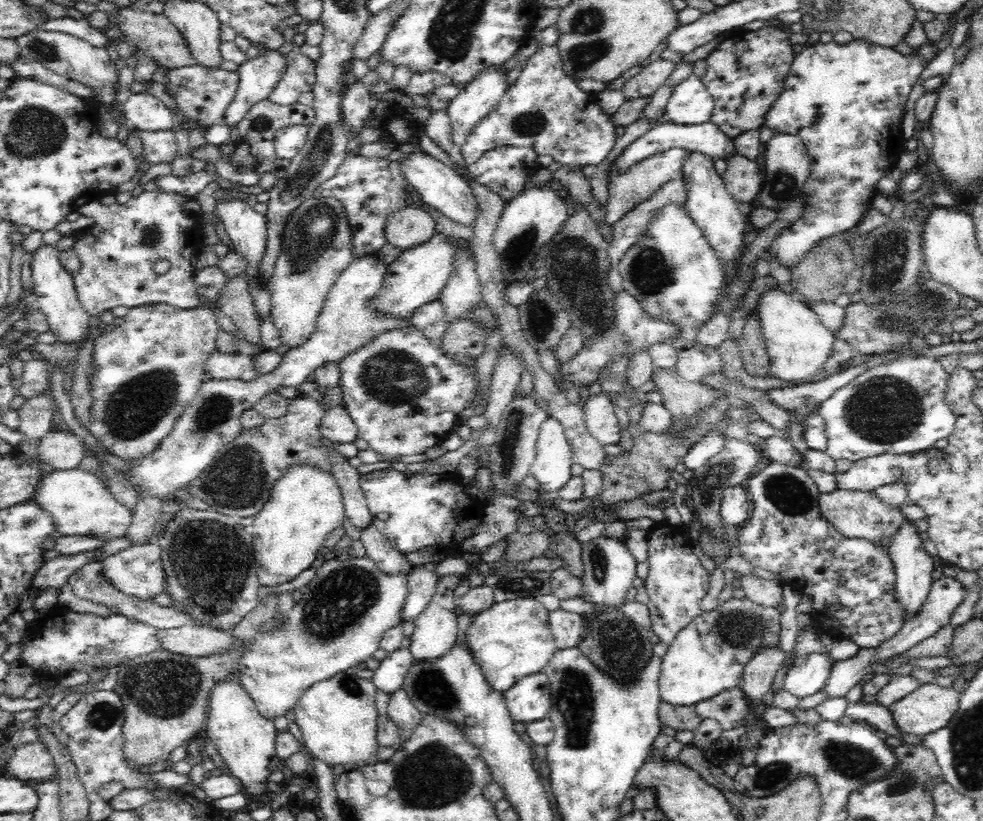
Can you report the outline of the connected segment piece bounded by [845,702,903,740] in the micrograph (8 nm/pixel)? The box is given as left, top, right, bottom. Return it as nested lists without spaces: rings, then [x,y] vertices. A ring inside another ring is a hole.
[[[854,702],[854,704],[848,704],[845,715],[856,722],[869,723],[882,732],[903,740],[902,731],[898,729],[892,714],[885,707],[873,704],[873,702]]]

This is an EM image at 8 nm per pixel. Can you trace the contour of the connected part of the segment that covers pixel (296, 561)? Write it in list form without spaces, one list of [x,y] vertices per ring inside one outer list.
[[[307,464],[290,466],[288,472],[274,482],[268,502],[254,516],[250,529],[253,559],[258,582],[262,586],[276,588],[294,580],[312,566],[325,536],[343,524],[343,500],[342,491],[332,472],[324,472]]]

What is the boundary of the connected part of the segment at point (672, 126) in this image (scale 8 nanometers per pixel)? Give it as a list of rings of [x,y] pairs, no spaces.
[[[666,120],[664,123],[660,123],[657,126],[652,127],[648,132],[645,132],[642,136],[639,136],[630,146],[624,148],[624,152],[616,158],[616,162],[612,162],[610,166],[610,172],[608,172],[608,182],[615,174],[623,171],[625,168],[639,163],[641,160],[648,158],[649,156],[666,152],[666,150],[683,148],[691,152],[702,153],[712,157],[713,159],[726,159],[729,156],[735,154],[734,139],[725,135],[716,124],[712,121],[705,122],[704,124],[676,124],[672,121]]]

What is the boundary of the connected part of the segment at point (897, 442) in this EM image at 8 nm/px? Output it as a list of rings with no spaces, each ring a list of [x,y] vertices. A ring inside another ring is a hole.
[[[900,356],[836,389],[818,408],[825,422],[828,456],[856,462],[880,453],[923,451],[940,438],[949,438],[956,422],[955,413],[944,402],[949,375],[935,358]]]

